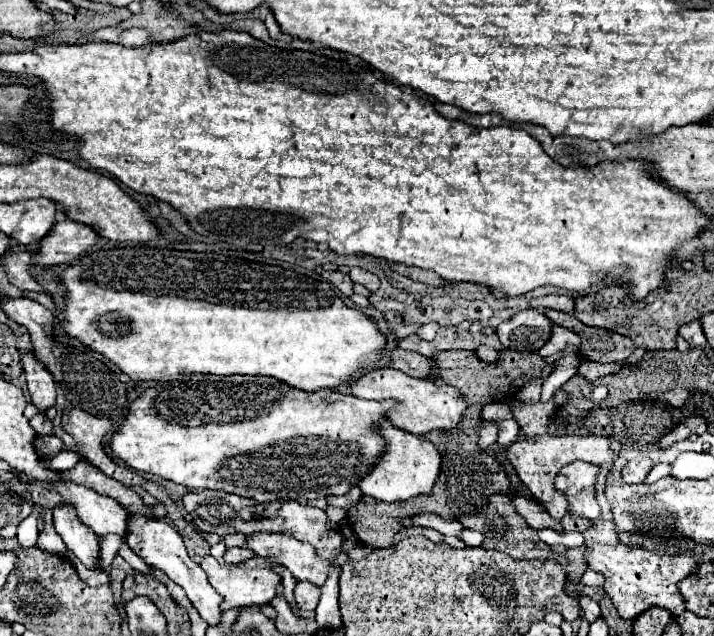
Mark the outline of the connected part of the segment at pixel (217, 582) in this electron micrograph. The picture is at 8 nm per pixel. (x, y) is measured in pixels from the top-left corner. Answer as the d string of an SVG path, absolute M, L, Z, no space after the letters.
M209 554L201 560L201 568L205 570L205 574L209 578L209 584L223 596L221 610L229 610L229 608L237 608L237 606L269 604L271 598L275 596L277 586L281 584L281 576L271 570L271 564L273 564L271 560L259 558L259 556L255 556L251 560L245 560L241 564L225 564L225 562L215 560Z

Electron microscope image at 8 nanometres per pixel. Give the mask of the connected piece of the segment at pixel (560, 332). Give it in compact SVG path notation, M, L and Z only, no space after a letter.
M553 324L553 330L551 330L551 338L549 338L549 342L547 342L537 354L543 356L543 358L547 358L547 356L551 356L551 354L563 352L563 350L569 348L569 346L579 348L579 346L581 346L581 338L577 338L575 332L565 330L565 328Z

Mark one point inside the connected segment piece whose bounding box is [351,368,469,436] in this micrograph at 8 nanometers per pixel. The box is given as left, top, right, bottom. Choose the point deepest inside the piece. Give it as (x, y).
(422, 406)

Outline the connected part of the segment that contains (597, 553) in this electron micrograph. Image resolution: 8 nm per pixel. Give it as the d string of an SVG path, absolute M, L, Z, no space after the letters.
M597 520L585 532L585 562L589 570L595 570L605 576L603 590L611 598L617 614L625 620L635 620L645 610L657 606L669 610L671 616L679 616L685 610L683 596L677 588L681 578L695 574L695 556L681 554L681 556L659 556L657 552L649 552L643 548L629 548L623 546L615 534L613 520Z

